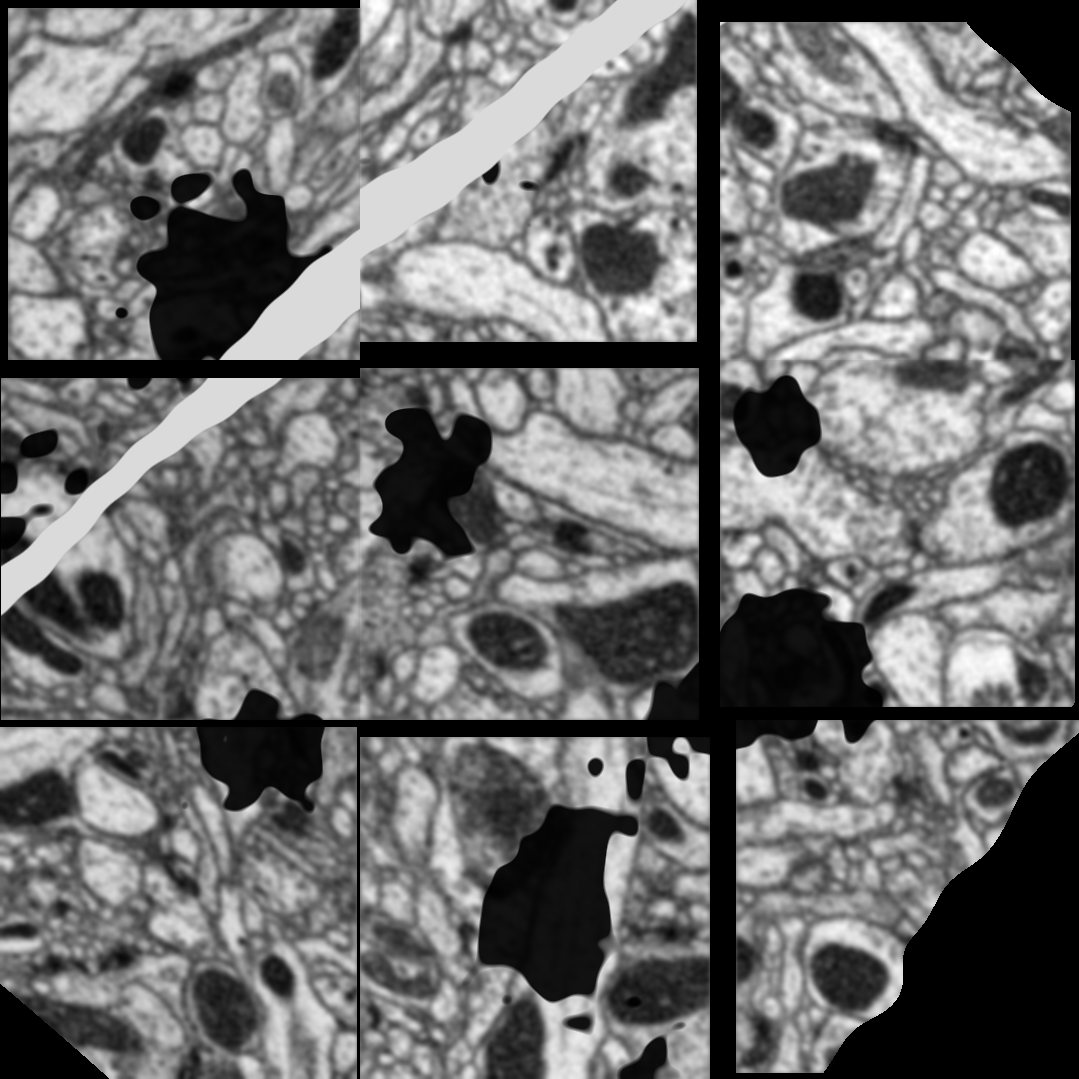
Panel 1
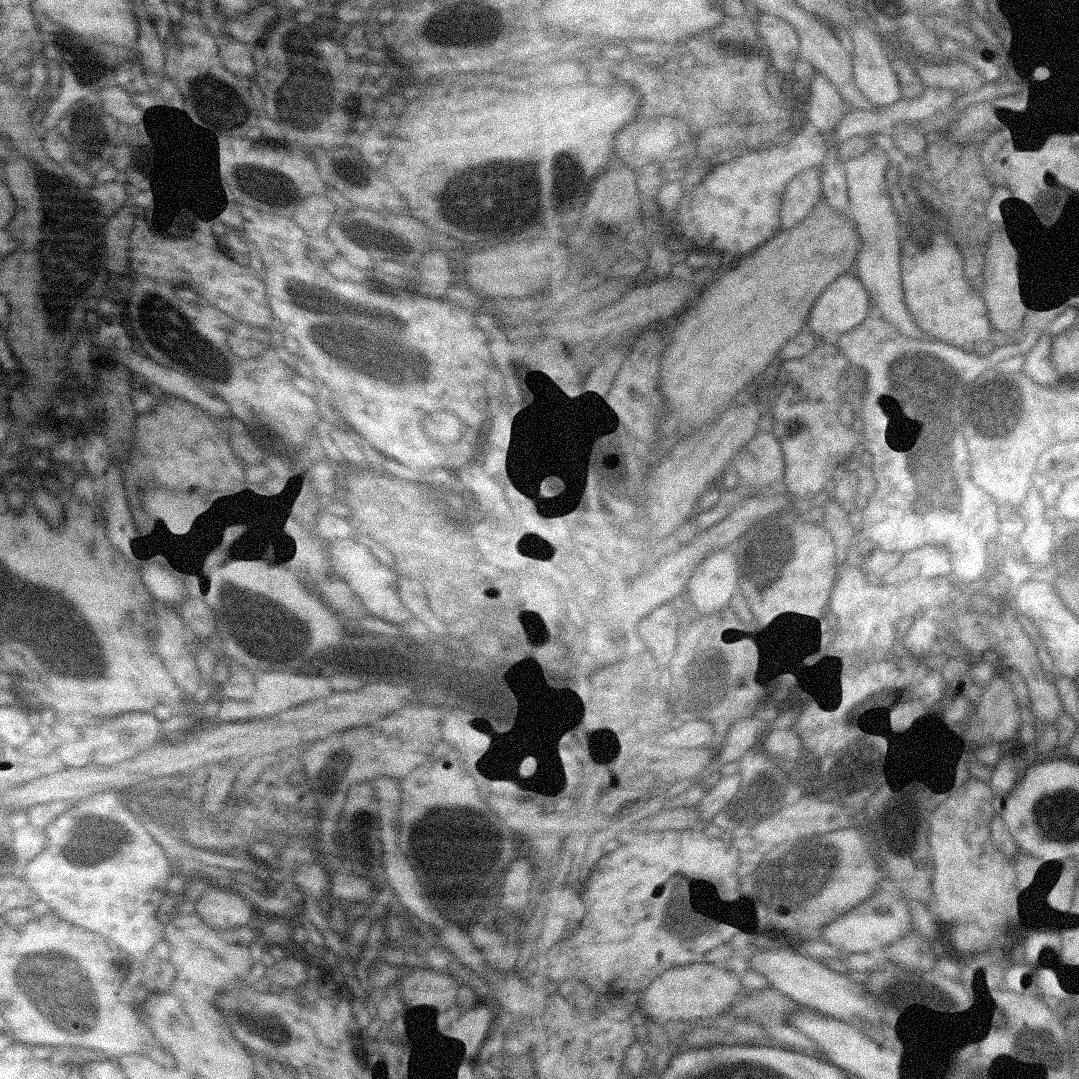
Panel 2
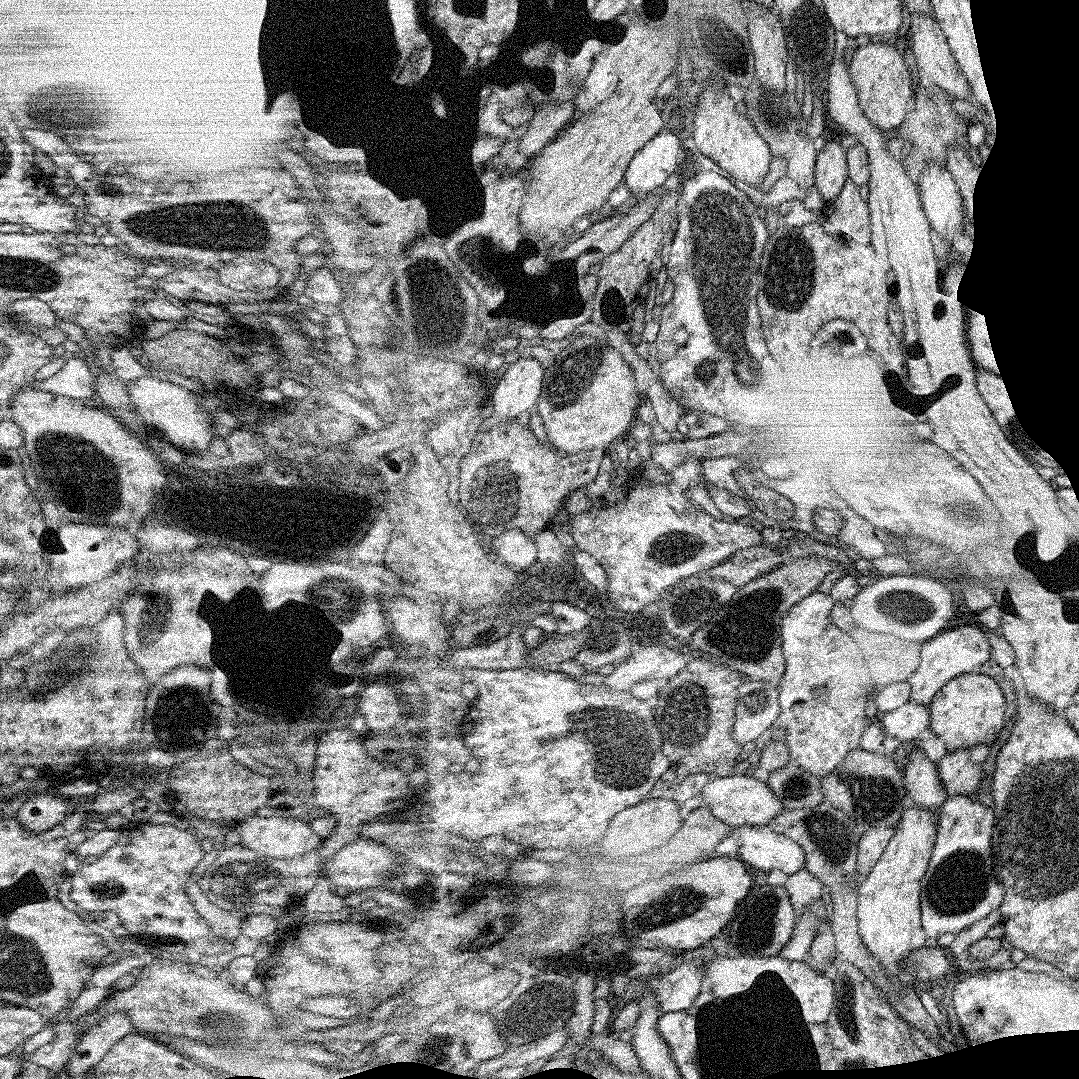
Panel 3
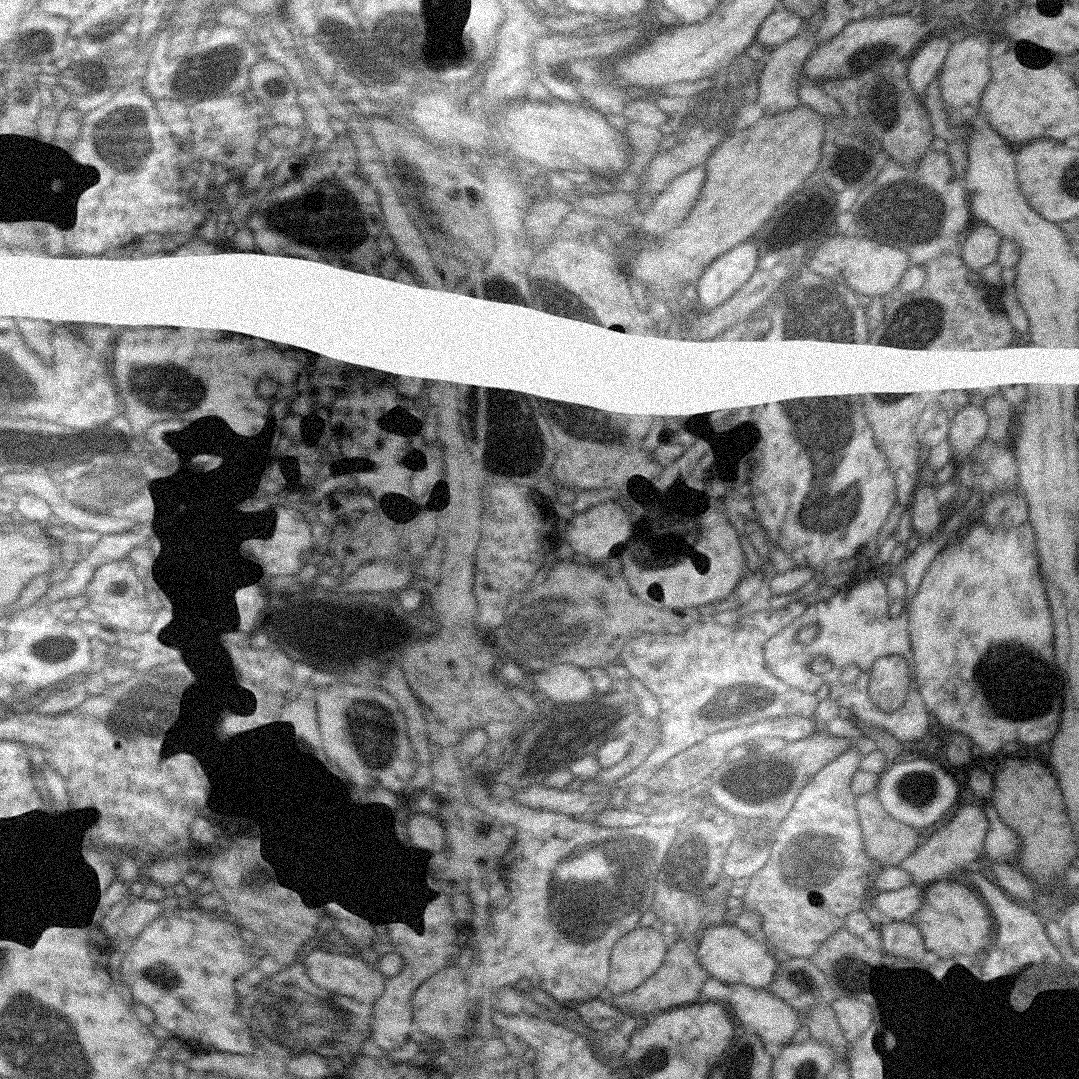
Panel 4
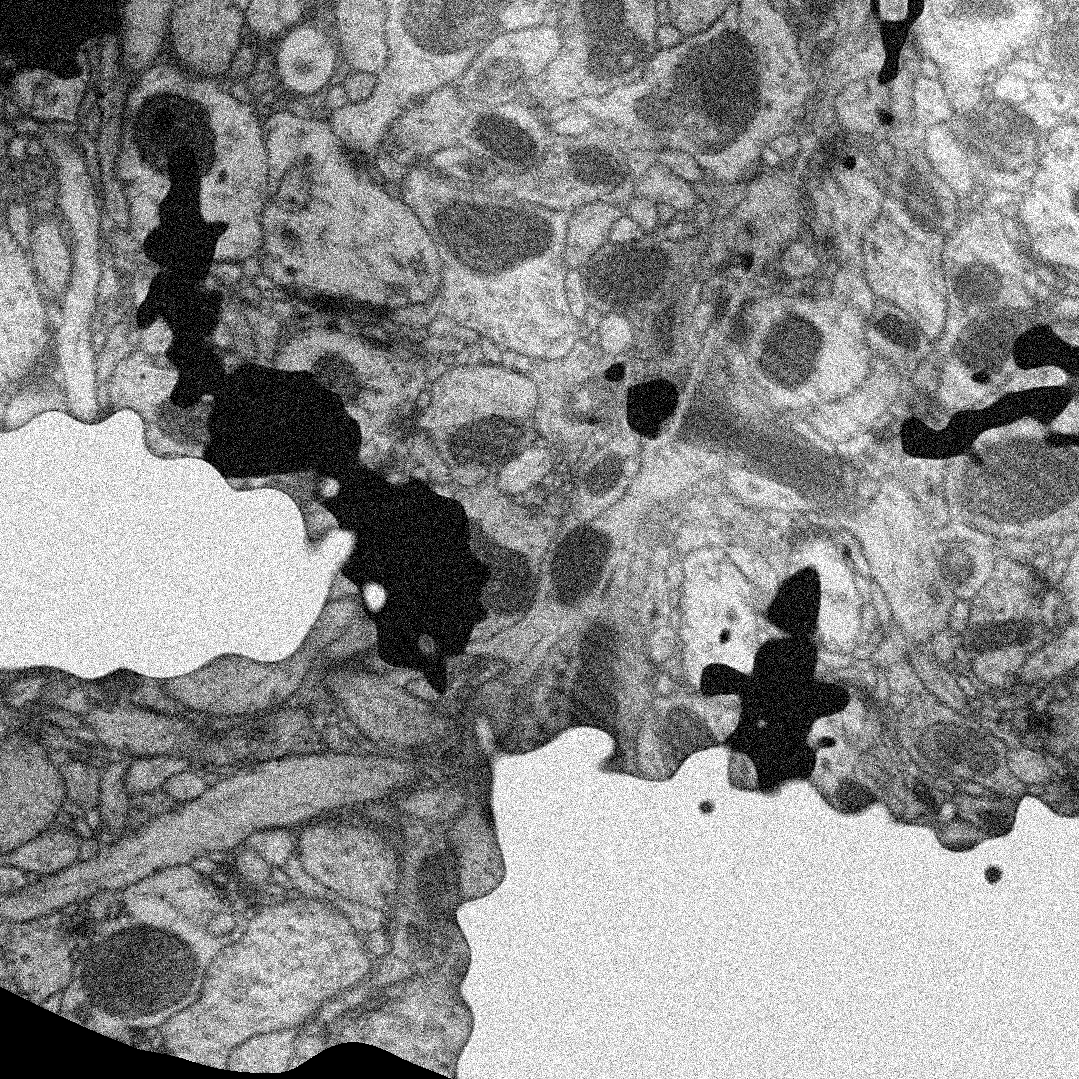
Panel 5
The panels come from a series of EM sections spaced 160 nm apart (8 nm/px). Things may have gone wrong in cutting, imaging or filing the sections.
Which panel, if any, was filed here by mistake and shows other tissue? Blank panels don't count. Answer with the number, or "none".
1

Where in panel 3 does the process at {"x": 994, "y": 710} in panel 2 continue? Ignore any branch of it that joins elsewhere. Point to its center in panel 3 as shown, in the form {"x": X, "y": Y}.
{"x": 745, "y": 635}

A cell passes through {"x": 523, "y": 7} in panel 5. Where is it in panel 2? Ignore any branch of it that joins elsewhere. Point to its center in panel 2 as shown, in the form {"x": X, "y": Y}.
{"x": 979, "y": 891}

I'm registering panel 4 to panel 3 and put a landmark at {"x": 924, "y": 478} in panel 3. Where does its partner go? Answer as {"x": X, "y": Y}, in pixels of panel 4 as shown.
{"x": 992, "y": 621}

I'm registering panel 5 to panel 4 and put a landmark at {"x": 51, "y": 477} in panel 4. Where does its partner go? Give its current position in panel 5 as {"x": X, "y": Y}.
{"x": 994, "y": 786}

